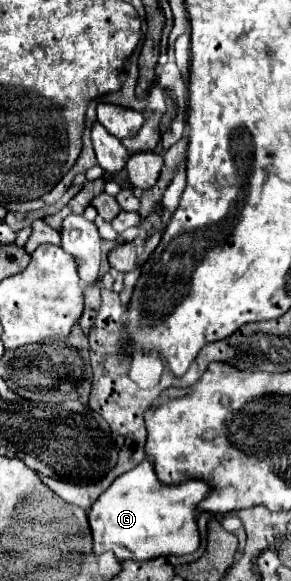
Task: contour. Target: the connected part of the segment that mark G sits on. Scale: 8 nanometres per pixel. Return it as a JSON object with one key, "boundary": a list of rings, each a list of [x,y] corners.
{"boundary":[[[150,460],[140,462],[130,472],[118,476],[92,504],[88,520],[94,536],[94,552],[112,550],[118,560],[152,560],[156,556],[186,556],[196,552],[200,546],[196,510],[210,490],[210,484],[202,480],[168,486],[156,478]]]}

